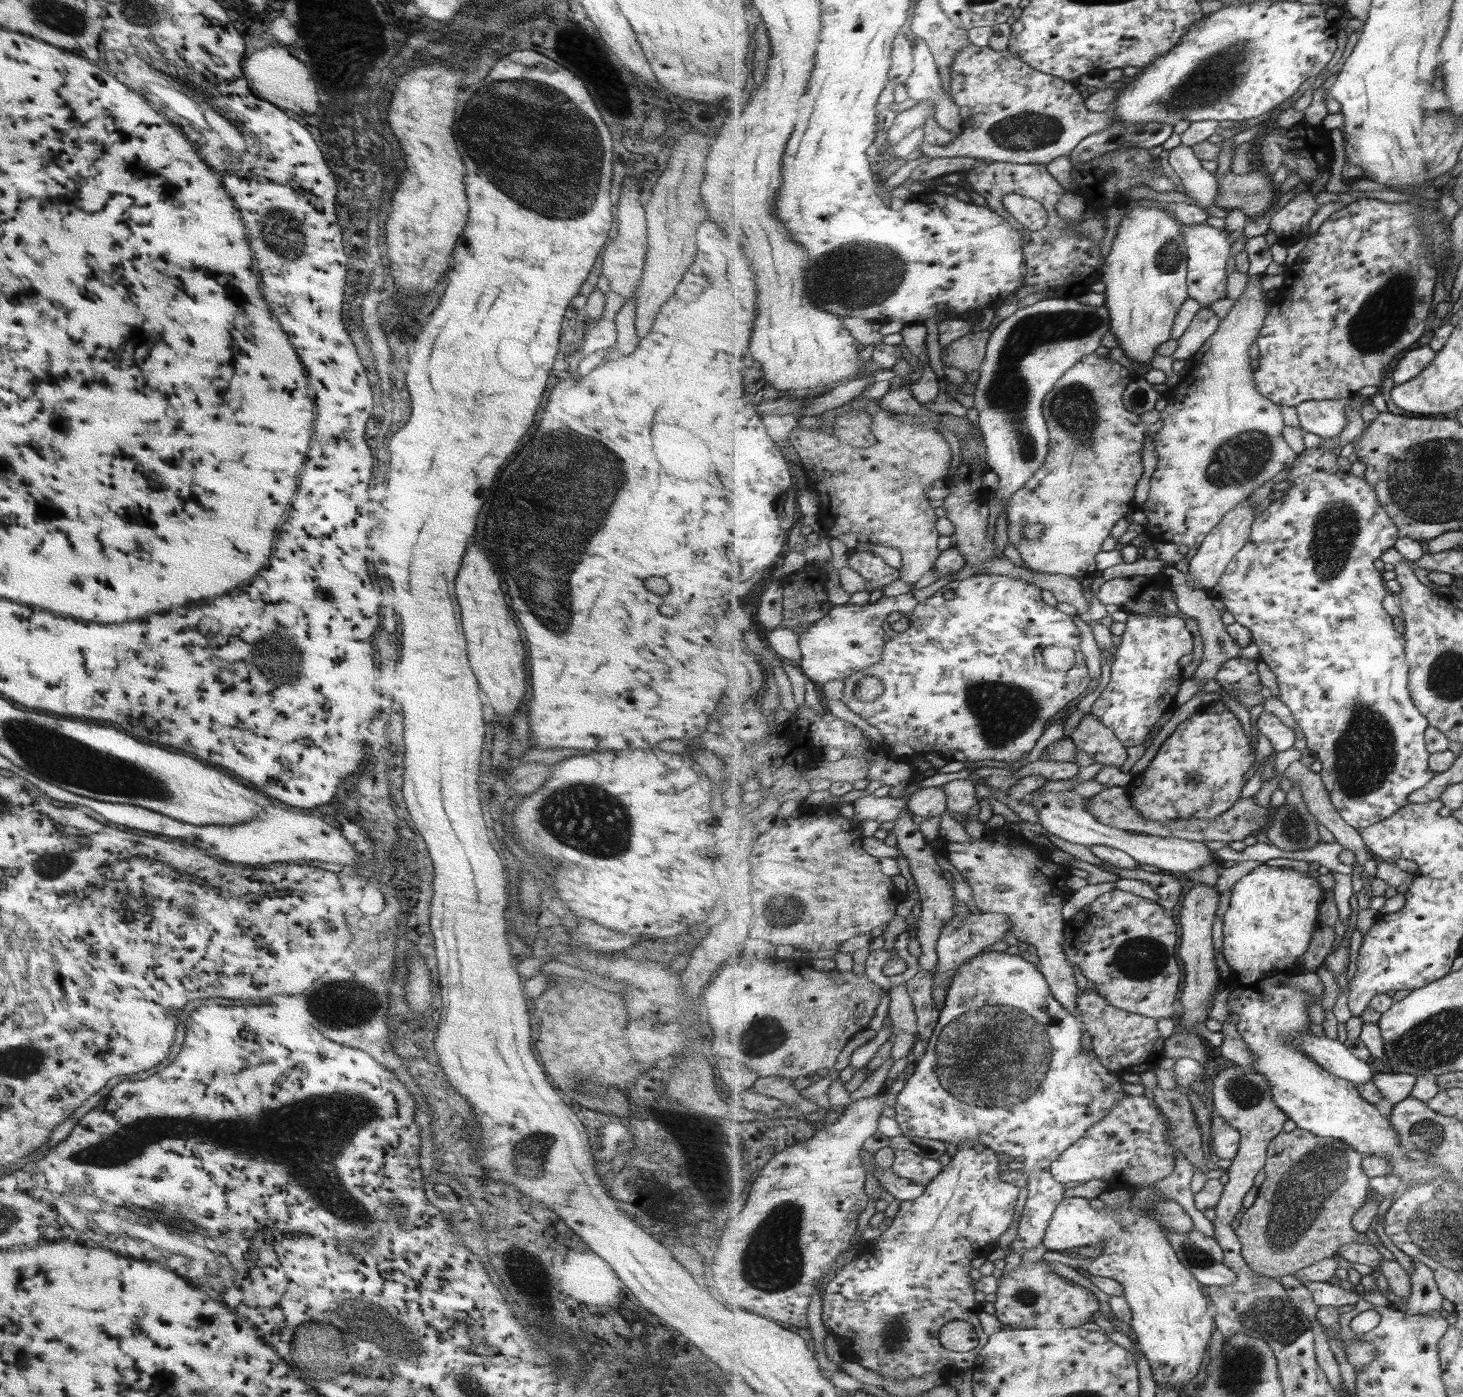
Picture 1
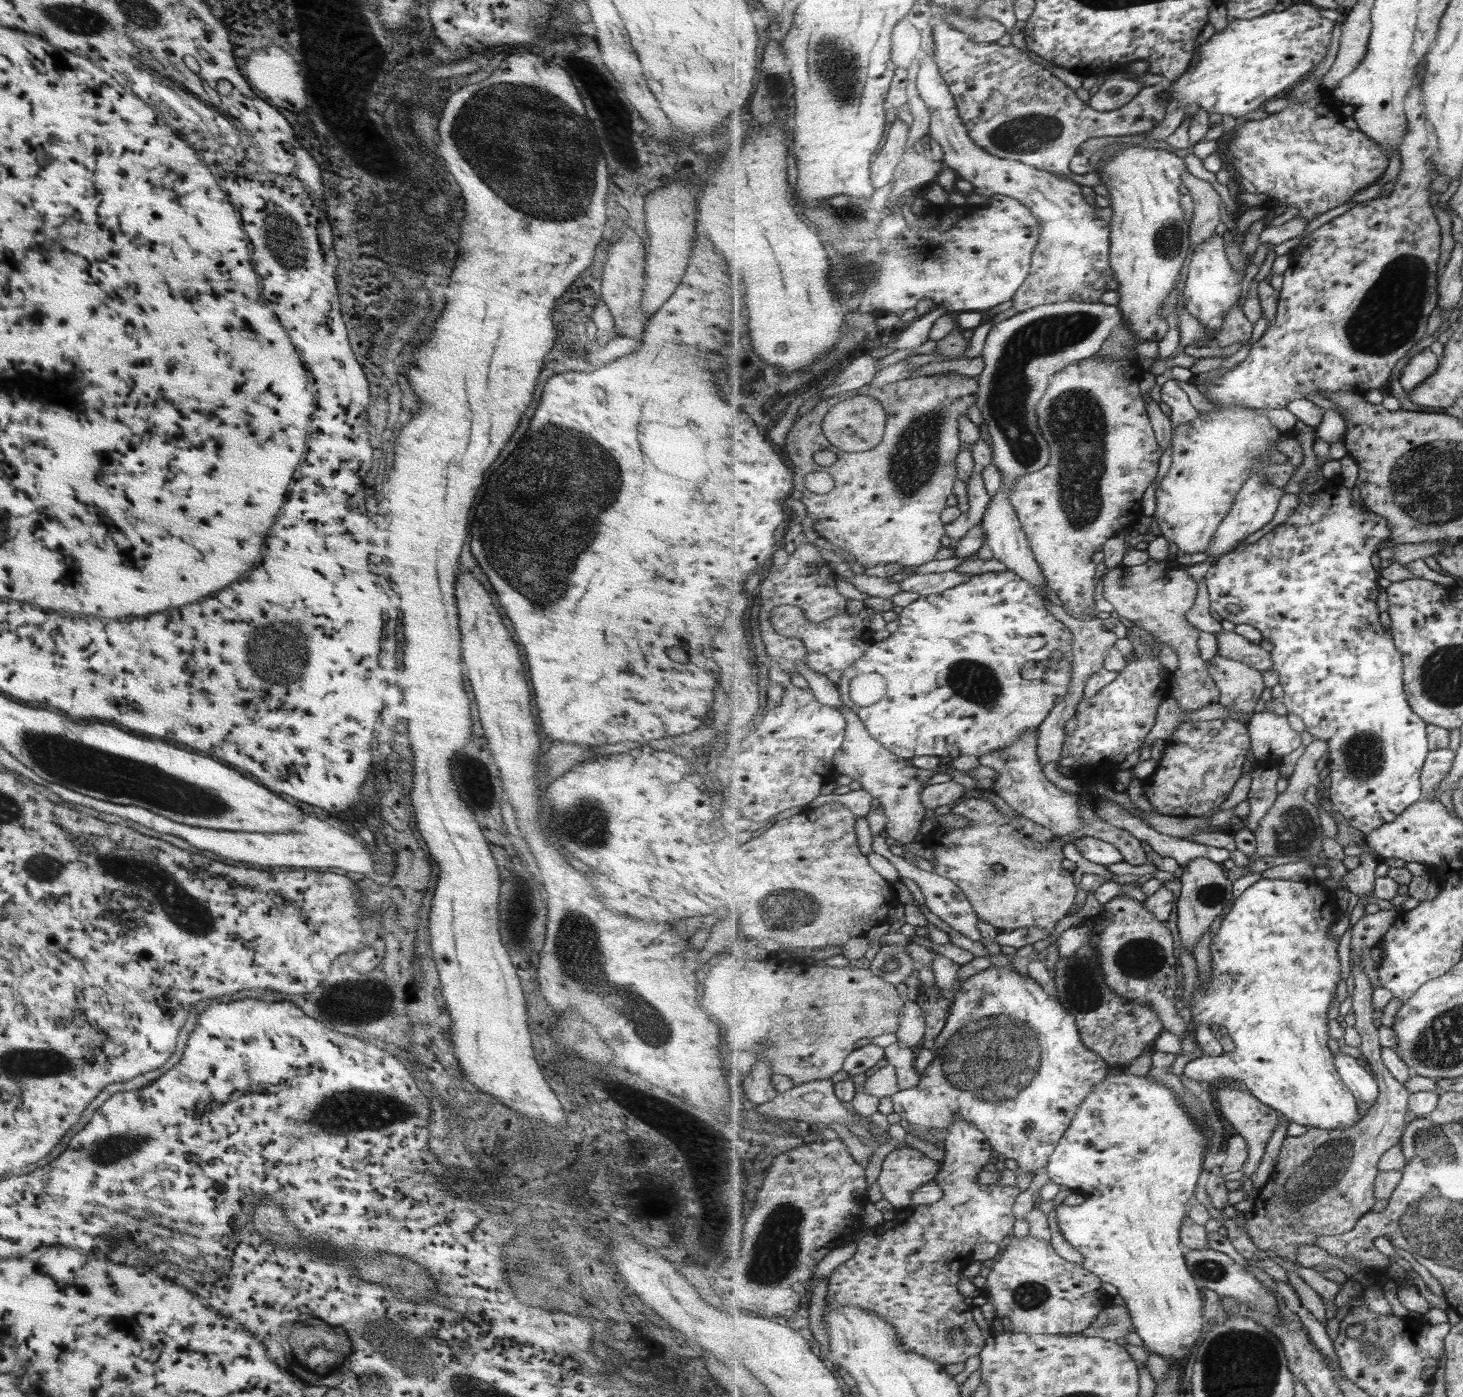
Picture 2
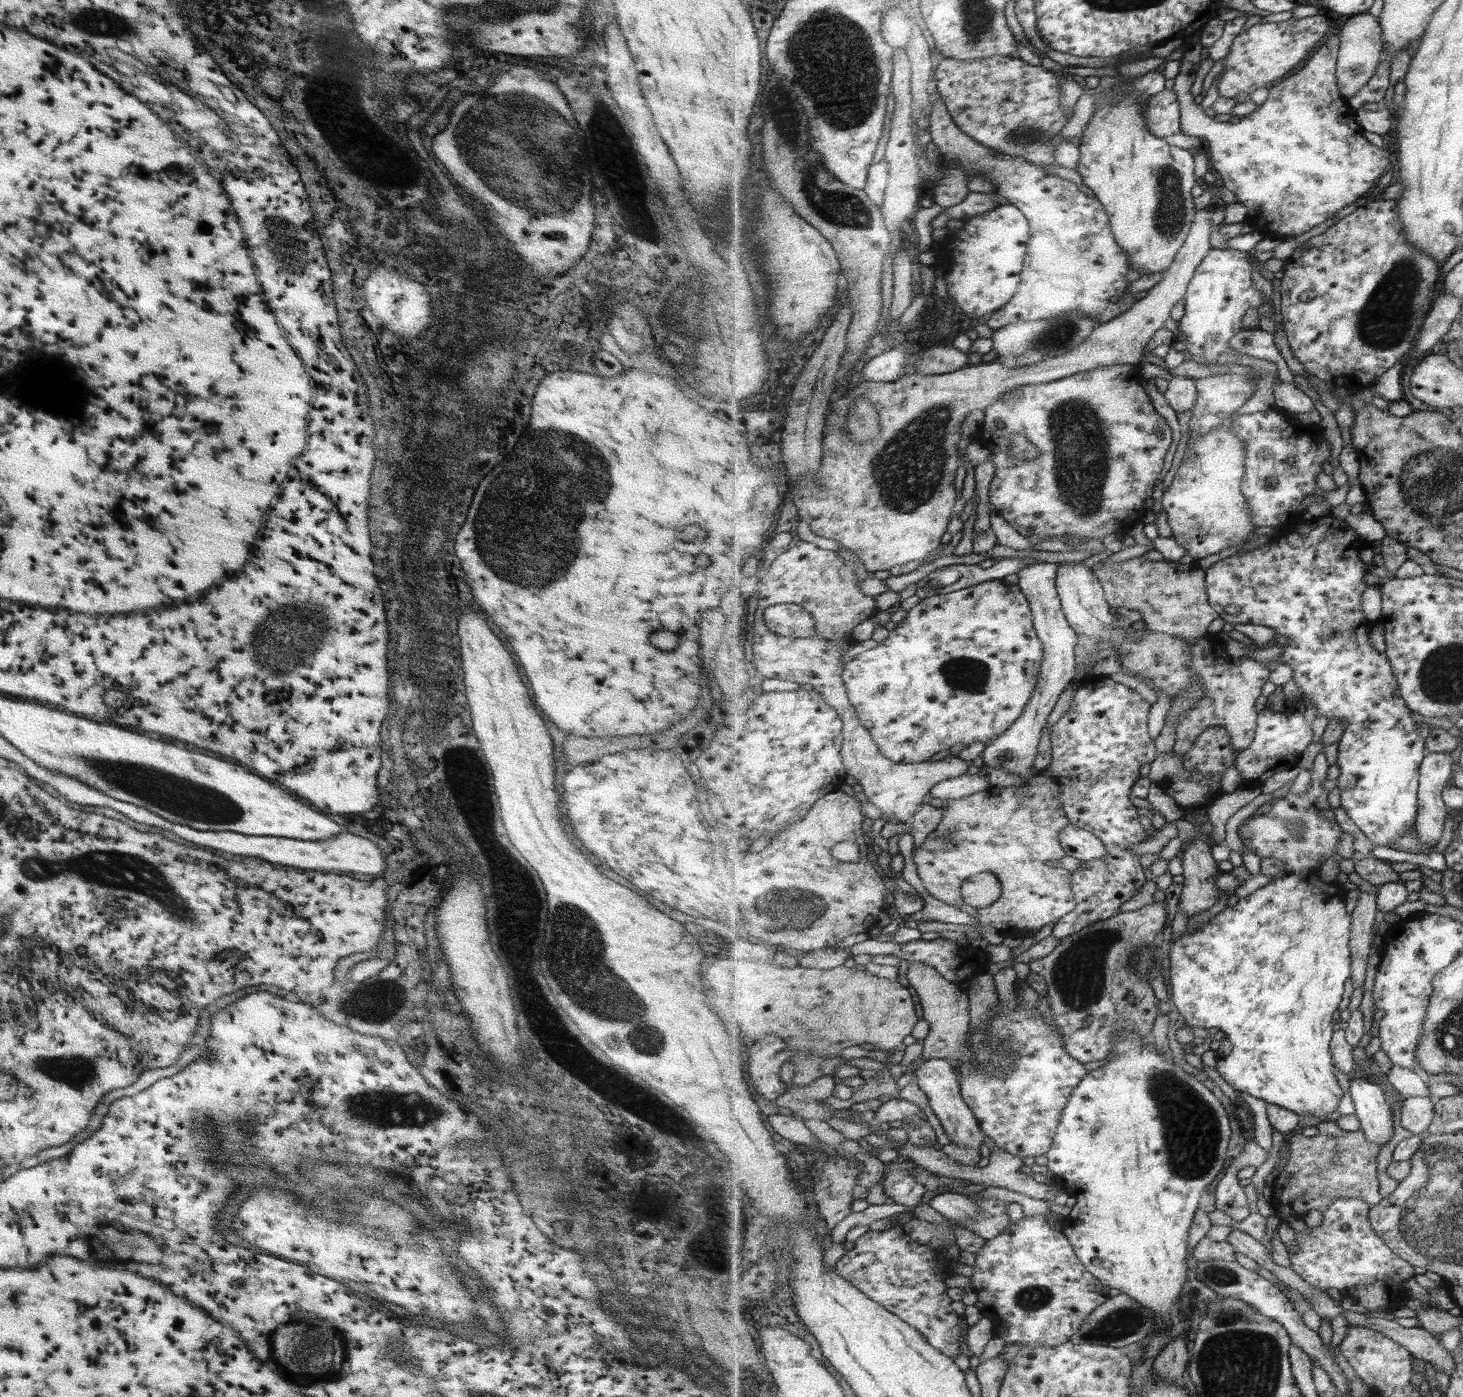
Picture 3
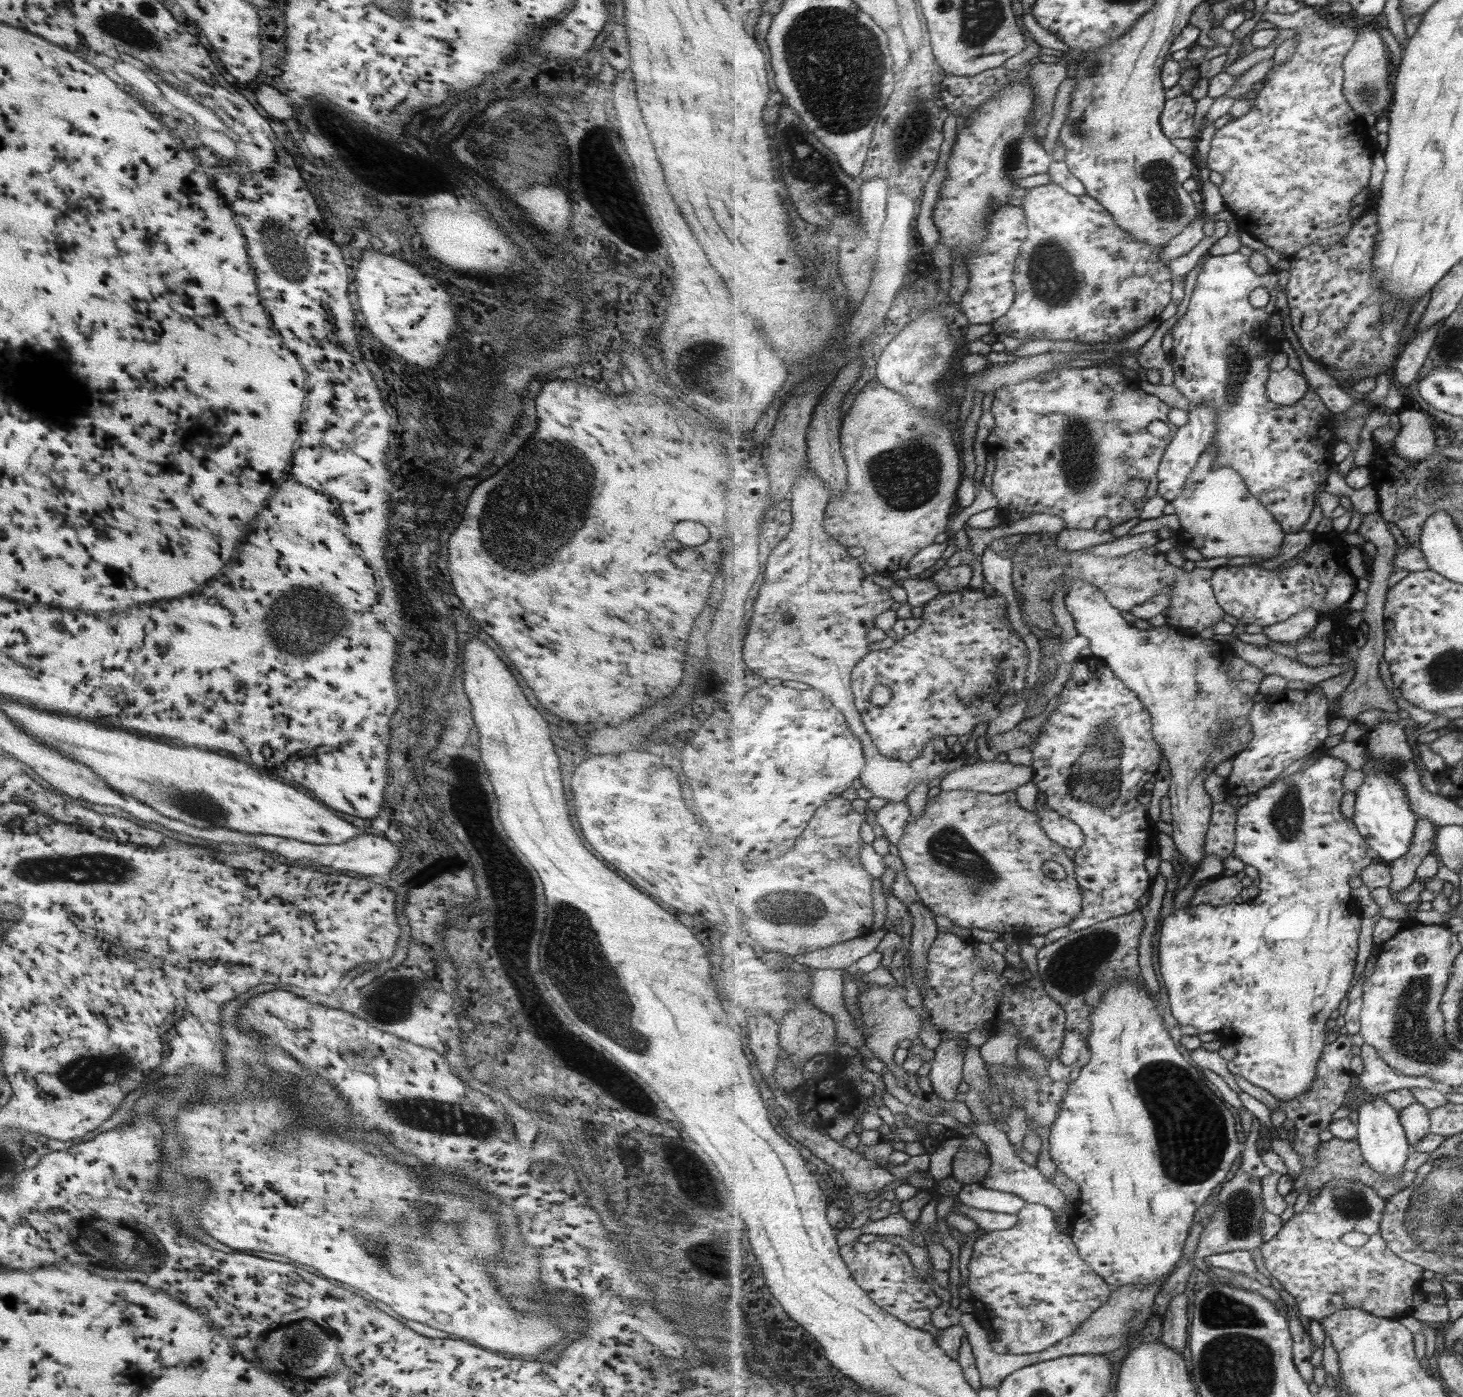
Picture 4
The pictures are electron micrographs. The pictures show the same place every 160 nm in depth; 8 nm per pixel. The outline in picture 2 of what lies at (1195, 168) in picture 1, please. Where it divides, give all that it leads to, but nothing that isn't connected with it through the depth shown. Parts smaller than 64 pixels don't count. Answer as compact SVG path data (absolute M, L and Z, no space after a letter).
M1190 172L1183 175L1184 186L1189 190L1195 202L1195 213L1190 227L1190 252L1196 251L1197 245L1208 241L1215 234L1217 224L1221 224L1221 194L1213 184L1193 176Z

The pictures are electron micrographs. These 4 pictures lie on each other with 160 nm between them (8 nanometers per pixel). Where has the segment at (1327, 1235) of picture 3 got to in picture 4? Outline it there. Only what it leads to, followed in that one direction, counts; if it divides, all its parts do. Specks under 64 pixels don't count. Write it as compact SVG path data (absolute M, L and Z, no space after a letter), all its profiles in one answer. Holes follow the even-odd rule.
M1339 1178L1334 1182L1327 1183L1326 1186L1321 1189L1320 1193L1306 1205L1303 1211L1293 1215L1293 1218L1282 1225L1280 1231L1271 1240L1262 1244L1261 1255L1265 1267L1270 1271L1273 1277L1279 1280L1283 1288L1295 1298L1299 1312L1307 1319L1325 1319L1335 1314L1335 1312L1340 1312L1345 1309L1363 1309L1363 1311L1374 1314L1375 1316L1397 1320L1411 1314L1412 1310L1415 1308L1413 1307L1413 1294L1415 1294L1415 1292L1422 1292L1421 1283L1424 1280L1424 1268L1411 1261L1403 1260L1403 1257L1397 1256L1397 1254L1388 1247L1387 1241L1383 1238L1382 1232L1380 1231L1380 1224L1386 1204L1386 1199L1379 1196L1379 1193L1372 1186L1367 1186L1364 1182L1359 1182L1358 1180ZM1347 1232L1363 1232L1369 1236L1369 1240L1360 1247L1348 1246L1347 1244L1343 1244L1343 1240L1341 1240Z

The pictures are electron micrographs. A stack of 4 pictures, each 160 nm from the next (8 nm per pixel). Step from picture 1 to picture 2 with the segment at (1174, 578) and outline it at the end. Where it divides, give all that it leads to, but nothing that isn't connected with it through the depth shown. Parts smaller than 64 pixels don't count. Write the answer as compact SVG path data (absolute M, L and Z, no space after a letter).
M1224 630L1214 633L1214 636L1216 637L1219 656L1243 661L1260 671L1269 671L1273 668L1272 654L1241 634Z

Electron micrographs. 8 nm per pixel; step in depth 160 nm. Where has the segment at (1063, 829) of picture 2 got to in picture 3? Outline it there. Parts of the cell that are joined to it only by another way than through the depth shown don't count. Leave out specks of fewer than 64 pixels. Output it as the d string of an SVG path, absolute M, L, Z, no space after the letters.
M1033 562L1033 564L1019 570L1018 586L1028 596L1034 625L1039 638L1043 641L1046 656L1044 656L1037 676L1037 687L1033 692L1034 698L1030 700L1026 711L1009 730L985 746L979 761L993 768L1004 768L1022 777L1023 784L1021 786L1028 786L1036 775L1040 774L1039 772L1033 774L1031 768L1035 766L1035 756L1039 754L1039 742L1043 736L1043 728L1048 724L1048 718L1059 697L1072 684L1077 672L1075 649L1079 637L1078 632L1069 624L1062 610L1062 600L1058 595L1056 586L1059 566L1061 564L1037 564L1037 562Z

